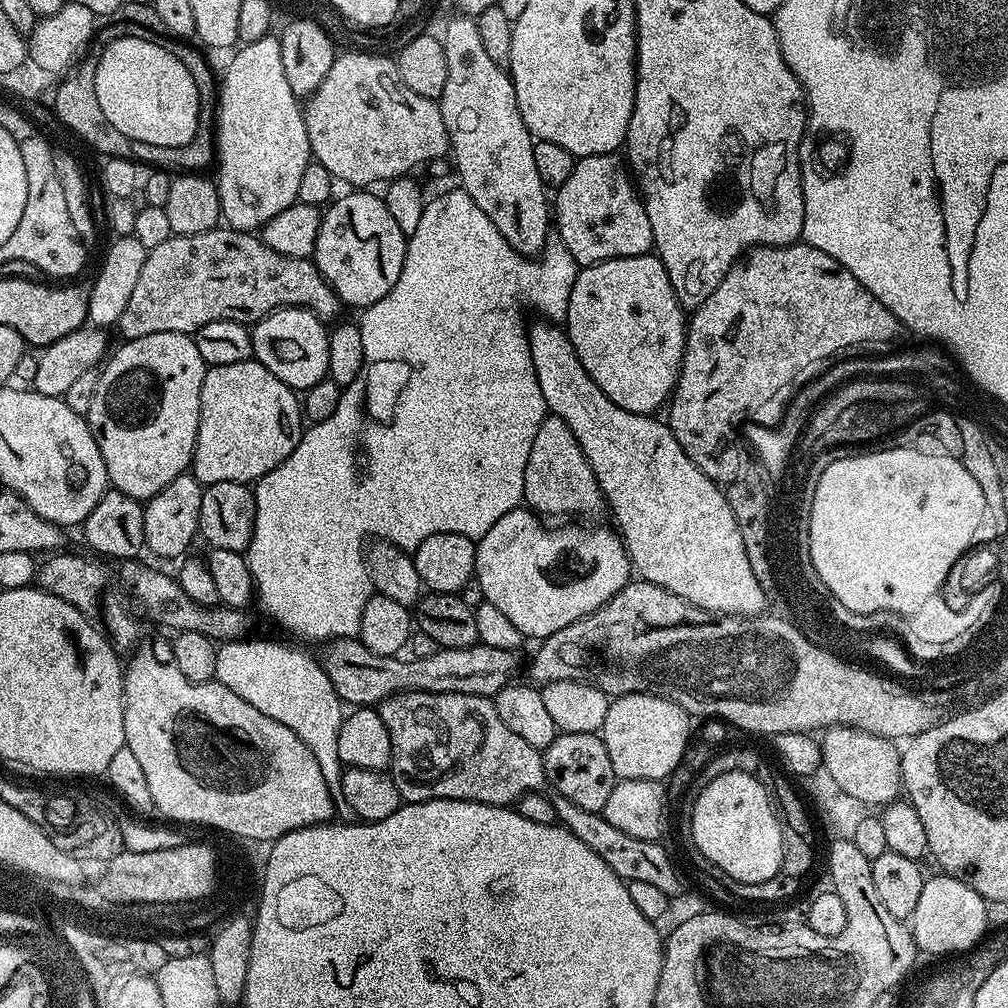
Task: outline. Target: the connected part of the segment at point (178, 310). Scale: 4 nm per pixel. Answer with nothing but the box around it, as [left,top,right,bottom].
[118,226,342,341]

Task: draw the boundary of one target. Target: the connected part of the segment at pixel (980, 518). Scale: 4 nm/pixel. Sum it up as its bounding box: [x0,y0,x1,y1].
[809,448,986,618]

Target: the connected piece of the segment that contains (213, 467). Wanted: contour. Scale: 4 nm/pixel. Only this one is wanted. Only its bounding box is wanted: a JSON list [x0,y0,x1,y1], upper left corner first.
[191,358,302,486]

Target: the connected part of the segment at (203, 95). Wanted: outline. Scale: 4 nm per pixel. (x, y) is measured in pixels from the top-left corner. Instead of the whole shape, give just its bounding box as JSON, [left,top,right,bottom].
[130,42,218,174]

